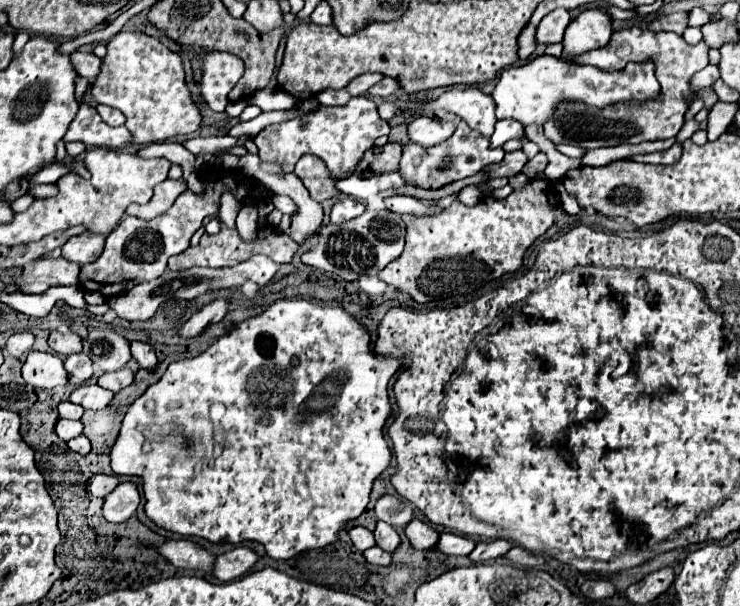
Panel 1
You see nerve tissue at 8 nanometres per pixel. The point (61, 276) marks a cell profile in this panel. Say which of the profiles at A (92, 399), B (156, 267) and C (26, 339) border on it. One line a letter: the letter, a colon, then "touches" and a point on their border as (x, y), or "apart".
A: apart
B: touches (77, 276)
C: apart

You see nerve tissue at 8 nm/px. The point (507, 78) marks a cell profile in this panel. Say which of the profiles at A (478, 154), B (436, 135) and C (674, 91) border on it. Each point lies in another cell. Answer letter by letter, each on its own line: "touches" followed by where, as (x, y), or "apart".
A: apart
B: apart
C: touches (608, 71)

